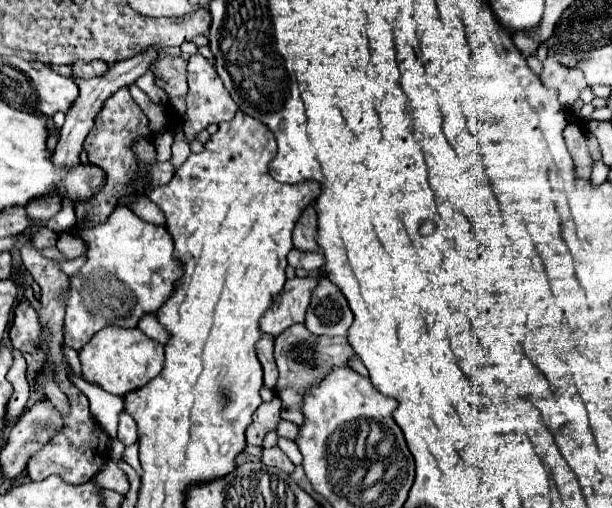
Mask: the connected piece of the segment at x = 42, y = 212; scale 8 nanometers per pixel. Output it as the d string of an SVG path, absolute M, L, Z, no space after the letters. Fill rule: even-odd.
M48 197L48 199L38 199L38 201L32 201L30 207L26 207L26 213L34 219L50 219L54 217L56 213L60 211L60 203L58 199L54 197Z

